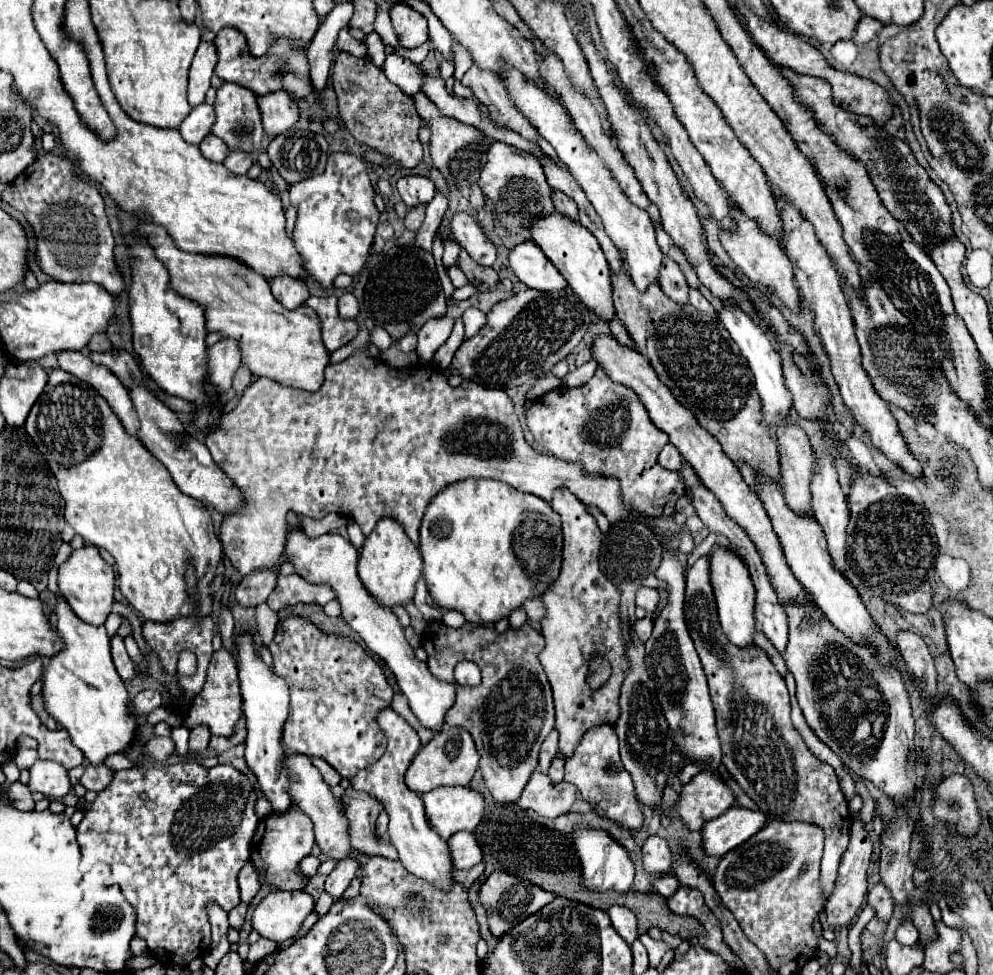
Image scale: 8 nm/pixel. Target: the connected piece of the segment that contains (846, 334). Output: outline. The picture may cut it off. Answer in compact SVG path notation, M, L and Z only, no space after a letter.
M785 203L781 205L781 219L785 219L785 247L783 249L789 261L793 263L793 273L799 283L803 303L815 311L815 333L821 337L821 343L829 355L831 371L841 389L841 397L847 409L851 411L853 419L861 425L861 429L869 435L869 441L875 449L879 449L889 461L893 461L907 475L921 477L921 463L915 459L915 455L907 447L897 427L895 417L891 415L887 403L875 391L869 375L865 373L861 365L863 357L861 357L861 347L855 337L855 323L851 317L849 303L843 295L843 287L841 287L841 281L839 281L839 275L833 263L829 263L825 249L821 247L821 243L817 243L813 225L805 223L805 219L801 219L801 215L793 211L793 207L785 207Z

